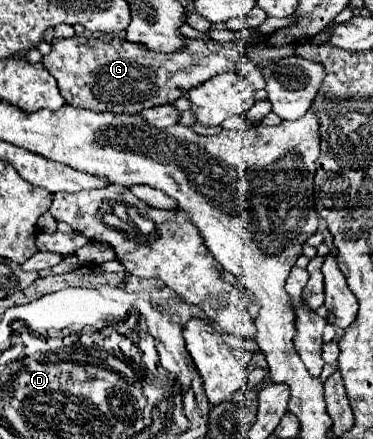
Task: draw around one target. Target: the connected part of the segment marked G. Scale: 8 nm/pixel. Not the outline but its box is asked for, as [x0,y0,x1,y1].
[43,36,243,114]

